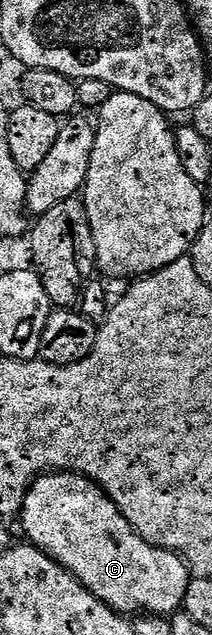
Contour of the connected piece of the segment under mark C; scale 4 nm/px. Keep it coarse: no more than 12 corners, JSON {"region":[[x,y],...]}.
{"region":[[38,476],[28,543],[116,612],[169,618],[191,579],[94,480]]}

